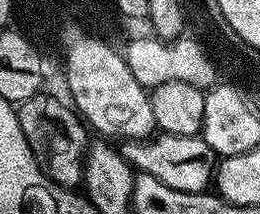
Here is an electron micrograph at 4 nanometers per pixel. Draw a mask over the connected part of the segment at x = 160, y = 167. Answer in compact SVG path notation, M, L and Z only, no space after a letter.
M159 132L142 140L124 141L121 153L138 173L153 176L161 180L161 184L169 184L169 188L177 188L181 192L204 193L212 185L215 176L217 156L201 136L177 136Z

